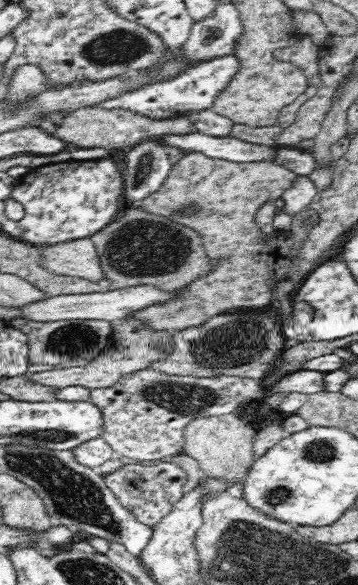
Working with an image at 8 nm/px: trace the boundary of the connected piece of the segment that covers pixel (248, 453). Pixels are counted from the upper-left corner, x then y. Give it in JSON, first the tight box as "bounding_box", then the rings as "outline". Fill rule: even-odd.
{"bounding_box":[183,412,256,493],"outline":[[[235,412],[222,415],[200,416],[190,420],[183,431],[185,448],[183,453],[198,461],[200,468],[206,473],[206,478],[227,481],[236,493],[243,489],[246,472],[255,460],[253,441],[256,433],[254,427],[246,425]]]}

